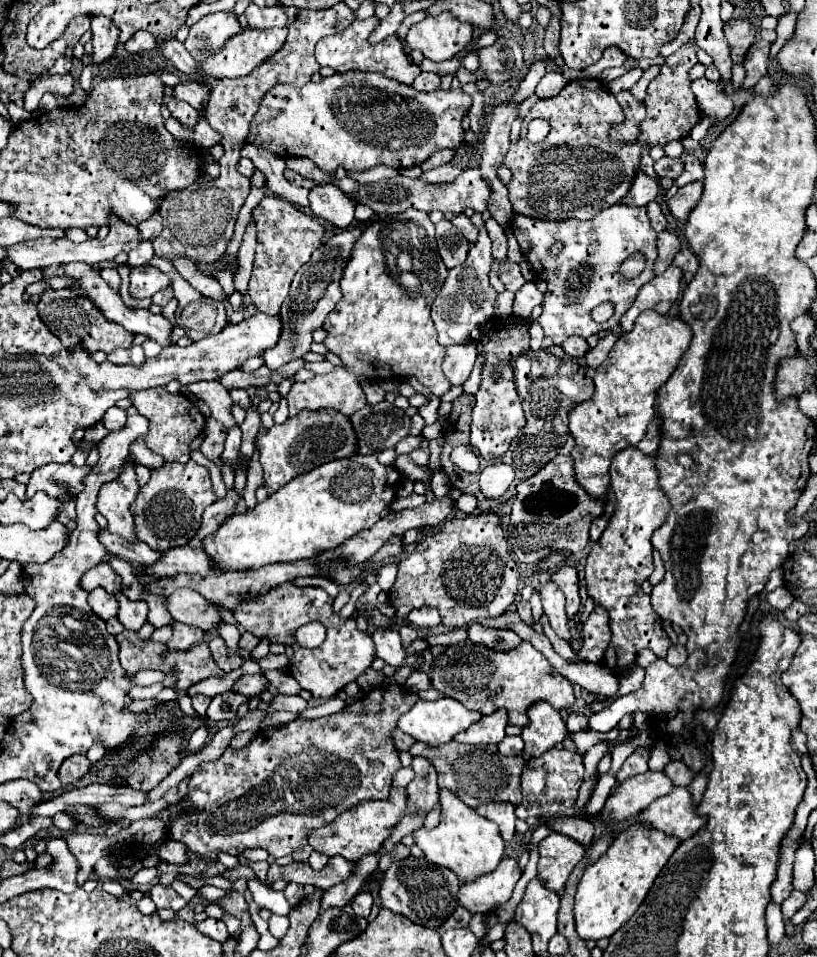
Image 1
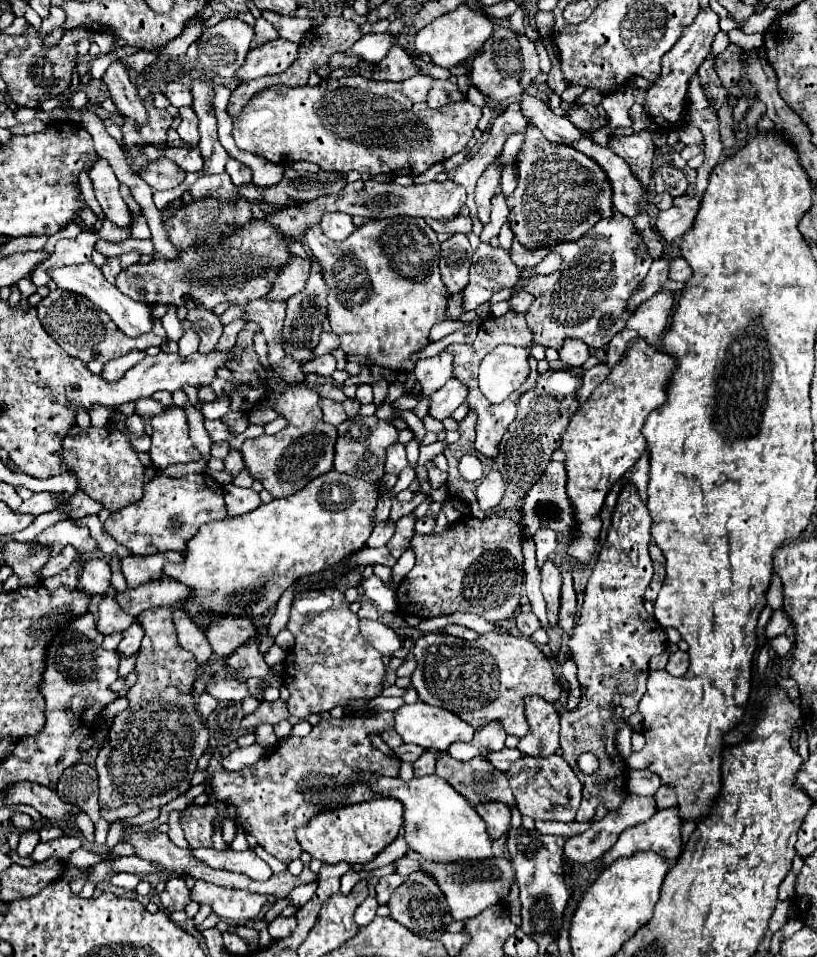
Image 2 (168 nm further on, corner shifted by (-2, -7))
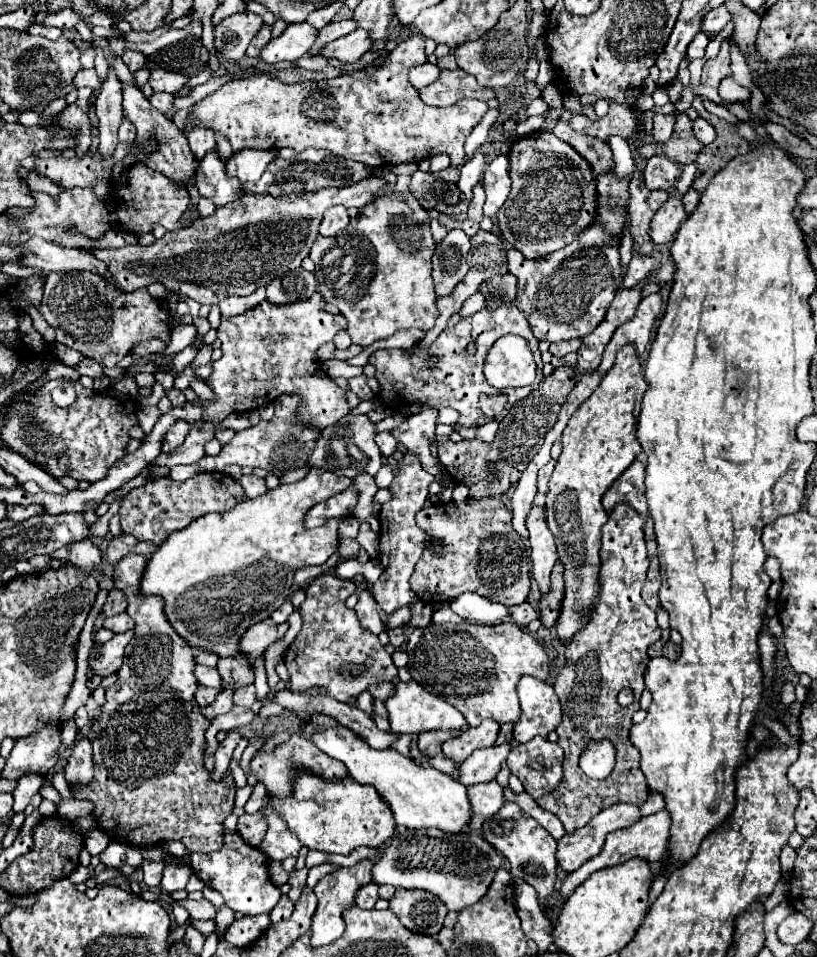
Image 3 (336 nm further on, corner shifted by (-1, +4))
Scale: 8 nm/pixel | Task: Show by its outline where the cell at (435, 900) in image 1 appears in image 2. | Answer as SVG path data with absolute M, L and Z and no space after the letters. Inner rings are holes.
M413 872L411 876L407 876L407 882L395 890L395 894L391 896L387 906L389 906L391 918L395 922L403 924L405 928L409 928L413 934L417 934L421 938L435 938L435 940L441 938L453 920L443 892L435 884L435 880L431 880L425 872Z

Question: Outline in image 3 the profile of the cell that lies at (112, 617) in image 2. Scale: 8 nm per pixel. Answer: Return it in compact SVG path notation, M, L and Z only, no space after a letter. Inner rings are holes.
M118 613L118 615L106 617L102 625L104 625L106 629L112 629L114 633L124 633L124 631L128 631L128 629L134 627L134 621L130 619L128 613Z

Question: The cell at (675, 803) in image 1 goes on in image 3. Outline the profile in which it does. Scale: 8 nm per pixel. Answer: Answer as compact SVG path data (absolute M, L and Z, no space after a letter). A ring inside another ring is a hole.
M662 809L662 811L654 813L654 815L642 817L640 821L636 821L634 825L630 825L630 827L626 827L626 829L620 829L620 831L610 833L610 837L606 837L606 843L604 843L602 851L600 851L596 857L592 857L590 861L586 861L580 869L572 871L572 873L566 877L566 881L564 881L562 887L560 887L562 895L568 897L568 895L570 895L582 881L586 881L594 871L604 869L604 867L612 867L612 865L618 865L618 863L624 863L624 861L628 861L628 859L632 859L632 857L644 857L644 859L648 859L650 863L658 863L658 861L666 855L666 849L668 849L670 823L672 823L670 813L668 813L666 809Z

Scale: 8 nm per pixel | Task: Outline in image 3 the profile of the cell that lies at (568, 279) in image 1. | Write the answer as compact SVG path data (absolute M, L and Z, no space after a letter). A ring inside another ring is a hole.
M594 221L588 225L570 245L548 253L538 259L526 259L518 249L508 251L508 271L518 277L518 295L514 299L514 305L526 315L532 333L538 341L568 341L572 337L586 337L590 335L606 315L606 309L610 307L616 289L622 287L624 275L622 275L622 263L620 263L620 245L616 237L610 237L600 221Z

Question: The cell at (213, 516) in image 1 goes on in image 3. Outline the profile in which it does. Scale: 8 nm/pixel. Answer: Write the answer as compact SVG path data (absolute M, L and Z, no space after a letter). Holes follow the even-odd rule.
M244 475L244 477L240 479L240 485L242 485L246 497L250 497L250 499L260 497L260 495L264 495L264 493L268 491L266 485L264 485L264 479L260 479L260 477L256 477L256 475Z

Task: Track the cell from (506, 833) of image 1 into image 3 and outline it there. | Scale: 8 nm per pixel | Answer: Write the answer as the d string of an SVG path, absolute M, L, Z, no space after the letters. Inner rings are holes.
M498 781L470 785L468 799L470 799L472 811L474 811L474 817L470 821L472 831L478 831L482 827L482 823L488 821L490 817L494 817L500 811L500 807L504 805L502 787L498 785Z

